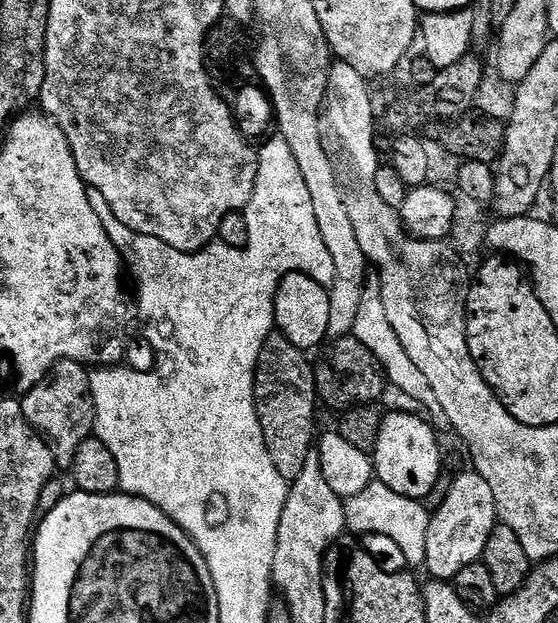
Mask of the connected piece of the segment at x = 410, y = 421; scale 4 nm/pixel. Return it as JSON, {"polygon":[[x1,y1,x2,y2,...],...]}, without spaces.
{"polygon":[[385,413,380,423,376,449,370,457,375,481,394,488,398,496,423,500,439,478,442,459,441,439,427,417,419,414]]}

